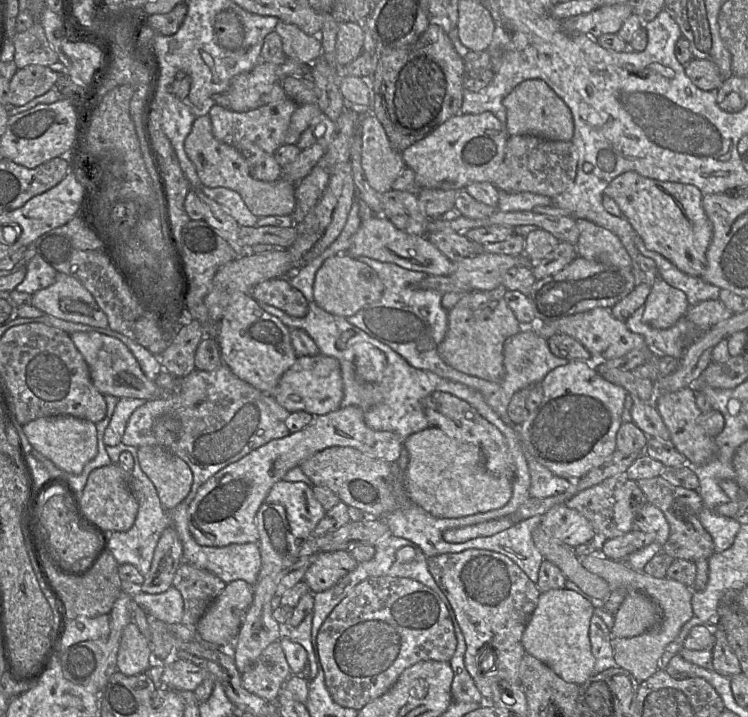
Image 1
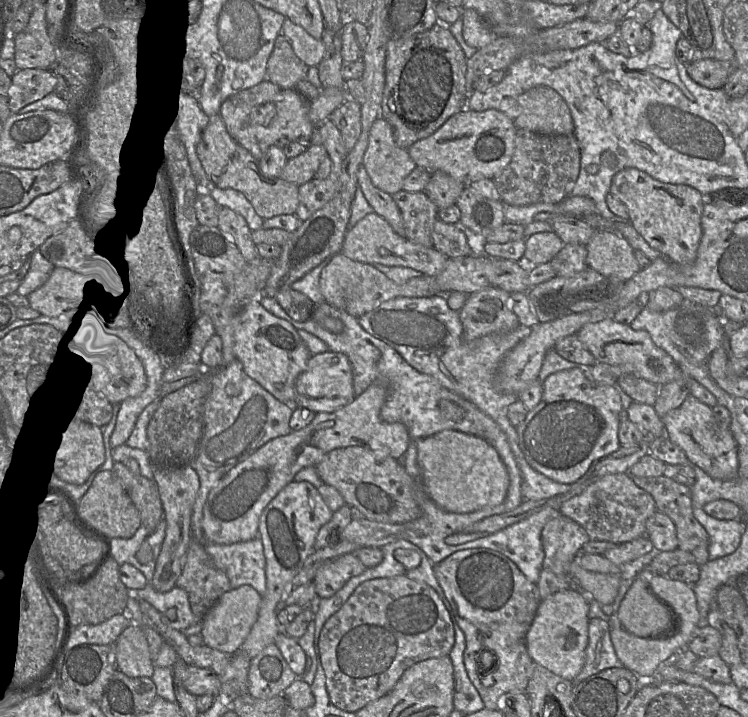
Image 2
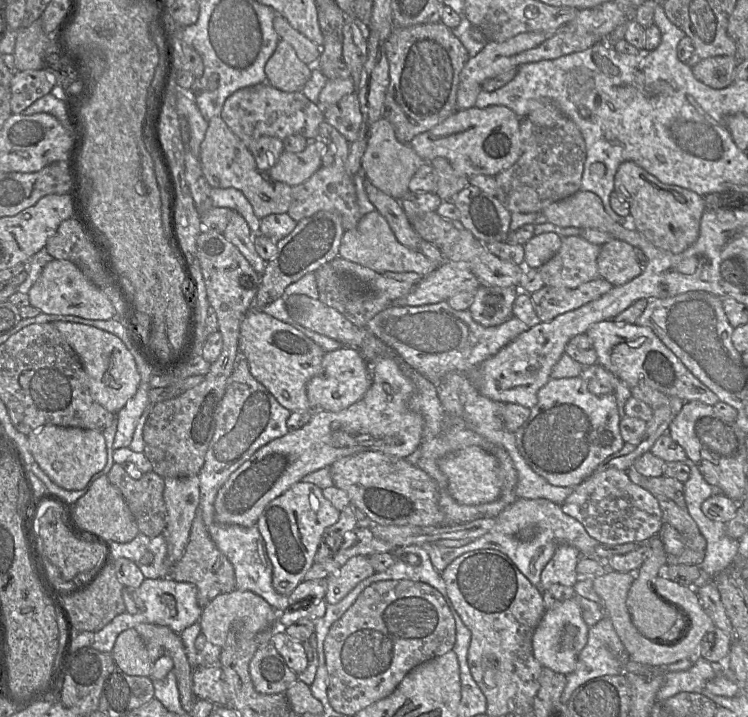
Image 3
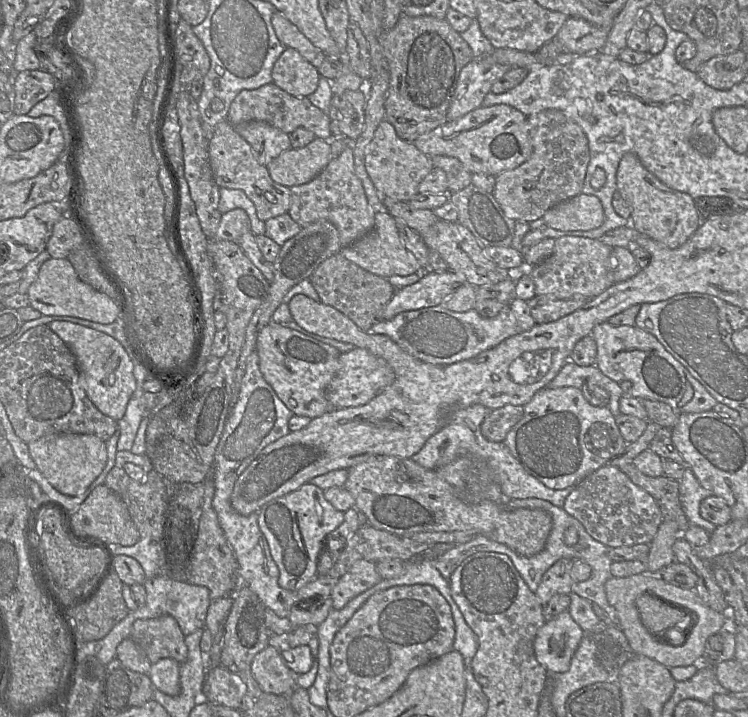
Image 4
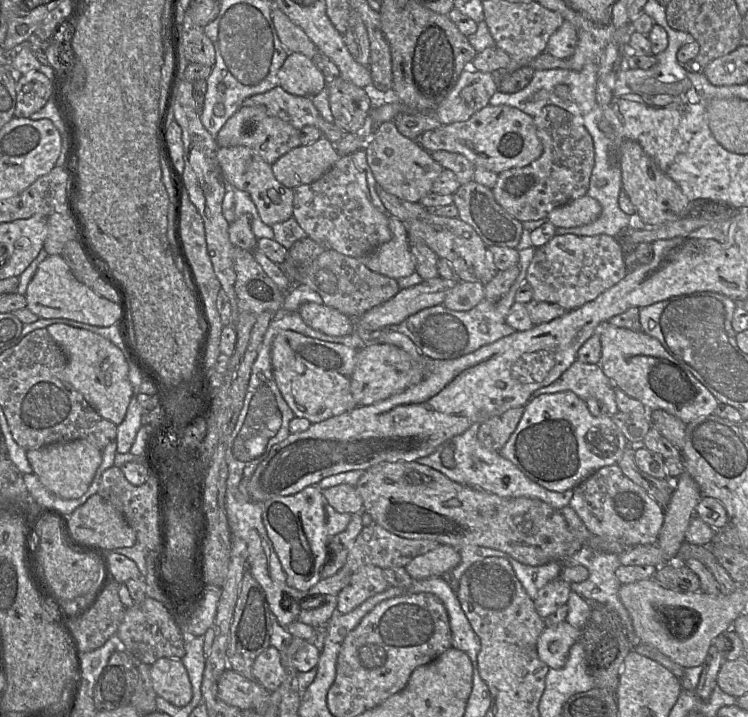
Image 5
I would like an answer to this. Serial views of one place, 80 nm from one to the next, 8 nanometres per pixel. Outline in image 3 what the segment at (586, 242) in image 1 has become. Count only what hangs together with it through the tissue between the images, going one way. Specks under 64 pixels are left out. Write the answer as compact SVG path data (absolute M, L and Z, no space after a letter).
M616 238L601 246L597 266L600 277L613 286L632 280L643 270L635 256L635 248Z

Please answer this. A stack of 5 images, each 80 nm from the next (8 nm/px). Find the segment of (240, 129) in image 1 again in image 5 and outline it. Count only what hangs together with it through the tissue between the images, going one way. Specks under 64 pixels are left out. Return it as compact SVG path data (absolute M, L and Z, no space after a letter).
M280 85L246 98L243 106L264 106L268 115L278 117L298 130L306 125L315 126L331 143L337 143L346 133L321 116L311 97L290 94Z

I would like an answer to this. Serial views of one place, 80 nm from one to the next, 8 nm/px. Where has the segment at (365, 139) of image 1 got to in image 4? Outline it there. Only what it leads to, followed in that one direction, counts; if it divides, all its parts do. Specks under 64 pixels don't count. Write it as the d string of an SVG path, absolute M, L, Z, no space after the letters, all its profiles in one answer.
M385 119L379 123L366 147L364 164L378 193L405 202L418 193L420 182L434 168L431 158L422 153L413 142L399 138L394 126Z

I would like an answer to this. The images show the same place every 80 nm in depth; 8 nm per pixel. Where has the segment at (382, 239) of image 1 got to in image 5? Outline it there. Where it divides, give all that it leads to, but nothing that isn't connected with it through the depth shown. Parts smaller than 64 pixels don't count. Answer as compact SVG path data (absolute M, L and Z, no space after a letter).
M389 216L389 229L392 234L390 241L357 259L370 270L397 280L414 273L416 267L405 224Z

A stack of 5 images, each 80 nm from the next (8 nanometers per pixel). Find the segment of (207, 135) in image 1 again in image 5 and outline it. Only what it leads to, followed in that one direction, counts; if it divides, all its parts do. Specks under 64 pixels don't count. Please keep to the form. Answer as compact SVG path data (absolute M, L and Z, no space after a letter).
M247 146L219 147L217 160L227 183L247 192L254 202L260 219L272 226L293 217L293 191L284 186L274 176L272 165Z

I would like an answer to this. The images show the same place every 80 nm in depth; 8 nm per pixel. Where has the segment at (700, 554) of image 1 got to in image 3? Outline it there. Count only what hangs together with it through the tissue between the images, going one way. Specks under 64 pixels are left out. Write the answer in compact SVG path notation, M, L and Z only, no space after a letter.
M633 466L626 473L633 483L648 490L657 499L665 523L672 525L687 541L700 534L685 502L684 483L664 475L644 476Z

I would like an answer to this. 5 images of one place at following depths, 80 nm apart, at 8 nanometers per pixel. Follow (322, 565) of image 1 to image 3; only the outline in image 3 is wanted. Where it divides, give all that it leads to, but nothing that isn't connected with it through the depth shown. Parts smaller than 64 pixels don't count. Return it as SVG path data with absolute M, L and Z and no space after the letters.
M357 555L351 557L337 572L329 575L327 592L324 600L336 604L343 599L359 582L375 573L368 557Z

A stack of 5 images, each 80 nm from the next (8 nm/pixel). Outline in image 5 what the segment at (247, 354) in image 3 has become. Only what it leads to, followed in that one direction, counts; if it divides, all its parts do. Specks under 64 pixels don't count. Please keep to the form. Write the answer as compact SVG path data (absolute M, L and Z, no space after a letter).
M291 330L281 331L272 345L273 376L295 416L306 418L313 424L356 408L358 404L351 393L351 377L355 368L356 355L357 350L342 344L321 341Z

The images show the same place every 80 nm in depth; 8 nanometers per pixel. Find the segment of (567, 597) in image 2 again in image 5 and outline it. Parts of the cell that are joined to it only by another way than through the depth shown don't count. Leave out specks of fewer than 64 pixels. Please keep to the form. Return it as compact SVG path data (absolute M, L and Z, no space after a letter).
M566 620L553 627L545 627L537 641L538 657L551 669L563 668L579 635L580 630Z

